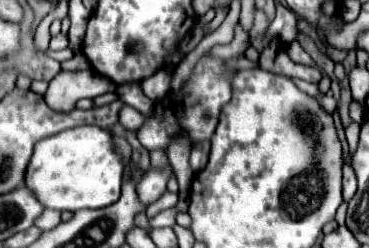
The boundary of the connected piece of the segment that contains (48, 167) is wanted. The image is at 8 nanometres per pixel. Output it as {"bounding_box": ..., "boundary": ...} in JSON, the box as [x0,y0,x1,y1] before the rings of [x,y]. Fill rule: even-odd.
{"bounding_box":[26,125,124,213],"boundary":[[[82,125],[36,143],[32,161],[26,169],[26,185],[36,193],[44,207],[74,213],[116,203],[120,197],[122,173],[124,157],[116,149],[112,133],[96,125]]]}

